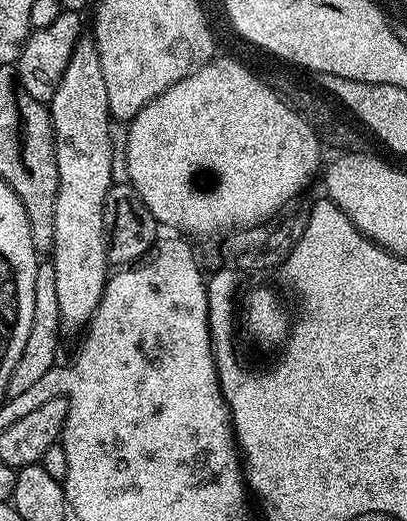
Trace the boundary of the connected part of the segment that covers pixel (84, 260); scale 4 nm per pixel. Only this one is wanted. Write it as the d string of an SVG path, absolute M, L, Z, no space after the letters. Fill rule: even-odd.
M79 37L76 48L72 48L72 60L68 60L68 68L64 68L64 76L48 103L50 119L54 122L54 155L56 156L56 168L58 169L58 191L56 192L56 236L54 237L54 253L52 261L56 268L56 297L60 303L60 324L63 335L81 335L86 327L90 325L92 316L104 296L104 288L108 277L108 263L106 261L106 237L104 236L104 200L108 196L111 186L115 185L112 180L112 136L110 128L112 119L108 108L108 92L104 88L104 68L100 68L100 56L94 43L93 37Z

